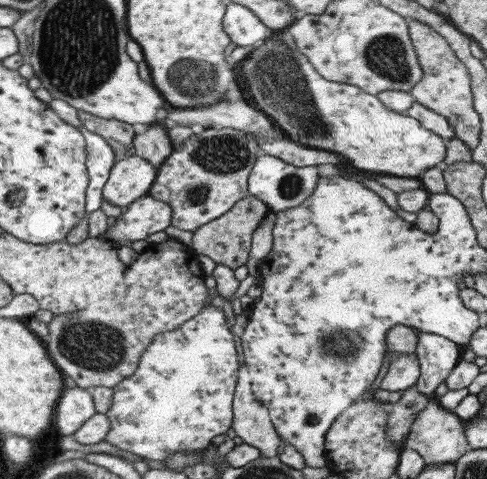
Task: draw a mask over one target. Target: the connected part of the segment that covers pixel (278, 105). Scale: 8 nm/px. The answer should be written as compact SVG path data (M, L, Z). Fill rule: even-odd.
M275 31L265 41L252 47L252 52L241 65L243 77L249 85L249 91L255 99L255 105L267 113L287 134L288 138L301 145L319 150L339 153L351 161L353 167L363 171L387 173L387 175L417 178L430 167L443 161L446 140L435 135L405 113L399 114L385 107L376 96L347 83L337 83L325 79L310 63L305 54Z

